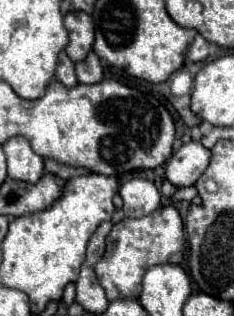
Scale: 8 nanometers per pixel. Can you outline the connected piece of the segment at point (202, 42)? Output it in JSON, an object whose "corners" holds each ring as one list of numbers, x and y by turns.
{"corners":[[197,34,193,44,187,50,187,58,193,62,199,62,199,60,205,60,207,54,209,54,209,42,201,34]]}

